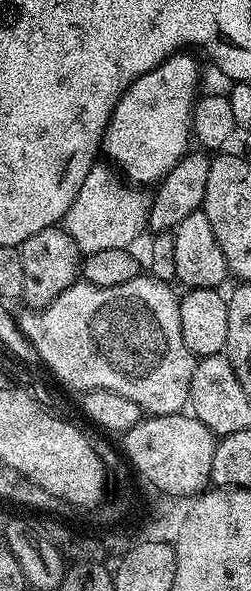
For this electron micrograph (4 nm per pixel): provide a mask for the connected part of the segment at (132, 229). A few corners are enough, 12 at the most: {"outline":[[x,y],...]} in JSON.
{"outline":[[89,167],[61,220],[80,252],[130,248],[148,196]]}

